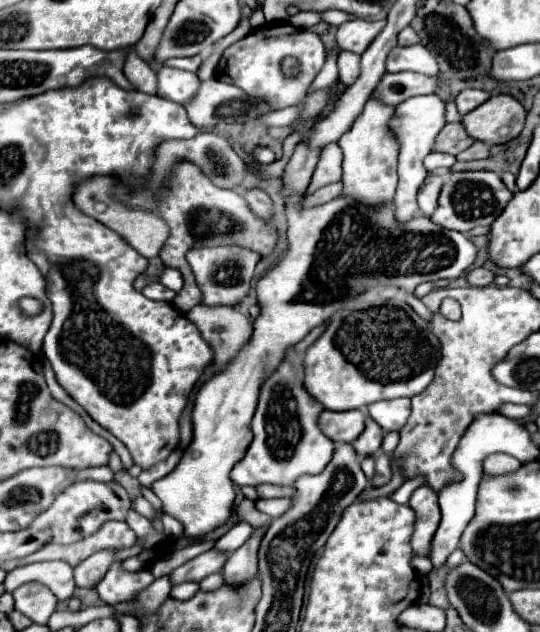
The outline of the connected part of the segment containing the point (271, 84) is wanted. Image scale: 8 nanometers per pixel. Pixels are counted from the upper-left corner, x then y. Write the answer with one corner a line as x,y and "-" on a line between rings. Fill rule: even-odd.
266,23
264,27
252,31
248,37
236,41
234,45
230,45
220,61
220,73
222,73
222,65
224,75
230,77
230,83
240,87
242,91
246,91
252,97
262,97
266,103
270,103
274,109
284,109
290,105
300,105
304,103
302,109
302,117
296,121
306,121
310,117
318,117
320,111
324,109
324,105
328,103
332,91
338,87
338,83
330,89
324,91
316,91
312,95
308,95
310,83
316,77
316,73
322,69
326,59
326,51
324,45
320,41
320,37
316,33
310,33
306,29
298,29
290,23
-
284,57
296,57
300,61
300,75
298,77
286,77
280,69
280,61

